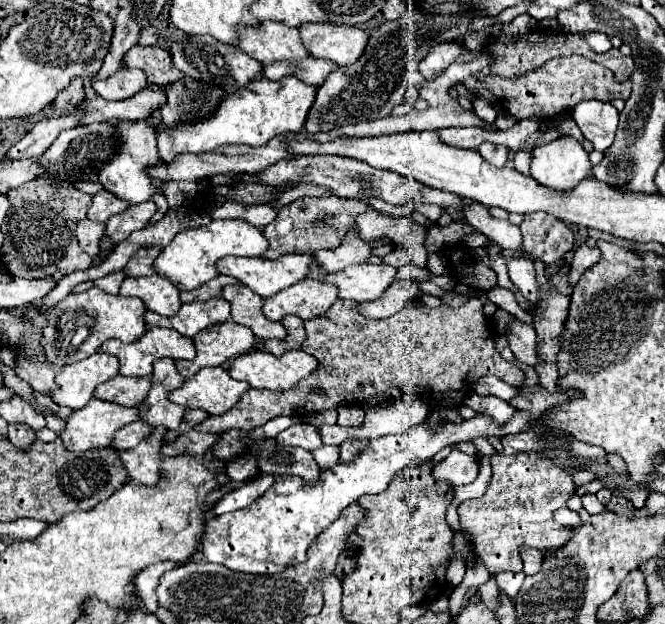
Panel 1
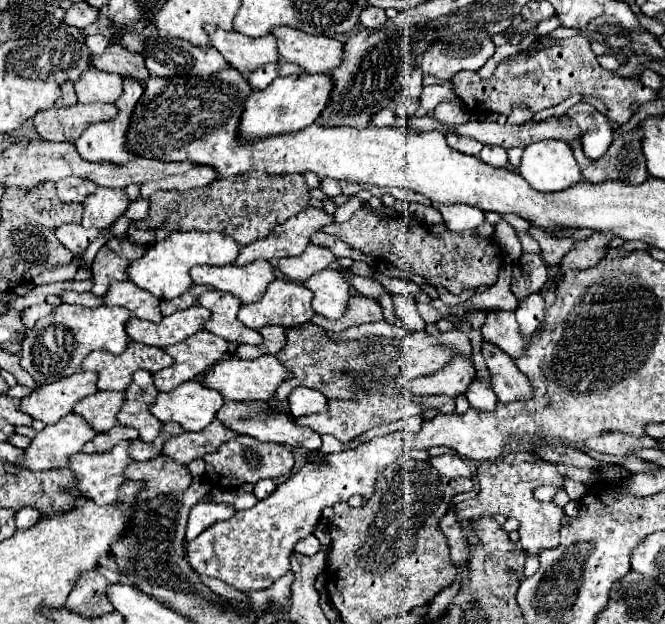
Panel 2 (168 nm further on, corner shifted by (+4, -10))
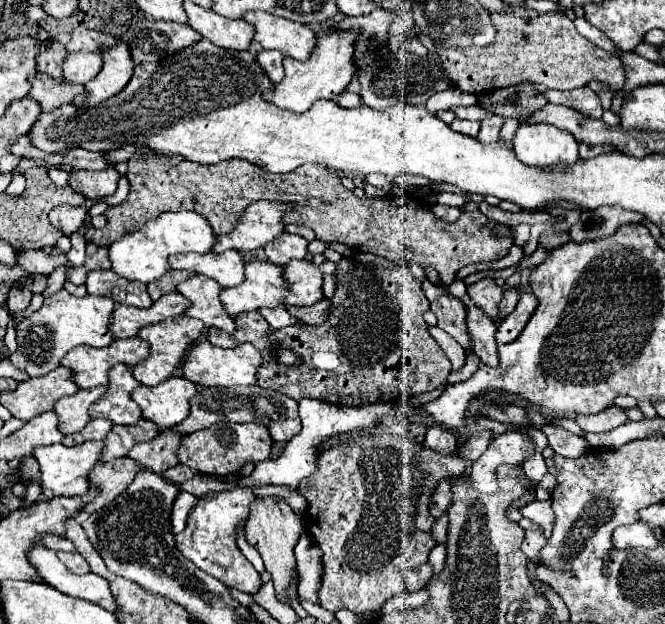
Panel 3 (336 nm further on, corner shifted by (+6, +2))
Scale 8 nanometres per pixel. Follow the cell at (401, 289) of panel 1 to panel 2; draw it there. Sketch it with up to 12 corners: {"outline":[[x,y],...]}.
{"outline":[[357,296],[339,320],[313,316],[309,322],[327,332],[341,332],[363,322],[383,320],[379,304]]}

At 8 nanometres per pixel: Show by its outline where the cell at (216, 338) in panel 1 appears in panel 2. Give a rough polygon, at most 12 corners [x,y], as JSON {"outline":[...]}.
{"outline":[[199,330],[165,346],[173,366],[153,374],[159,392],[205,374],[229,342]]}

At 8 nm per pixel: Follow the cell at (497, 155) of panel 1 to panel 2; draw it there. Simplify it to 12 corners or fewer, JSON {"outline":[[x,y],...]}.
{"outline":[[485,146],[479,158],[489,166],[507,166],[507,152]]}

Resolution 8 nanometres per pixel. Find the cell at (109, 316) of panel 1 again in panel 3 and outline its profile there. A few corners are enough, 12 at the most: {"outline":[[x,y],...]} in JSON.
{"outline":[[67,290],[17,324],[13,366],[43,376],[109,346],[115,302]]}

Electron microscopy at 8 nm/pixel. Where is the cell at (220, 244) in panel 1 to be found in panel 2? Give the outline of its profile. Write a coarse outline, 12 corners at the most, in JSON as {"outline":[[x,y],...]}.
{"outline":[[171,232],[127,268],[133,284],[171,300],[193,266],[233,264],[221,232]]}

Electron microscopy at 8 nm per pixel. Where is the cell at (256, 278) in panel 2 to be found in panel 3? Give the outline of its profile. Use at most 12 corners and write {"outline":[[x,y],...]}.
{"outline":[[241,252],[169,256],[191,270],[233,288],[245,280]]}

